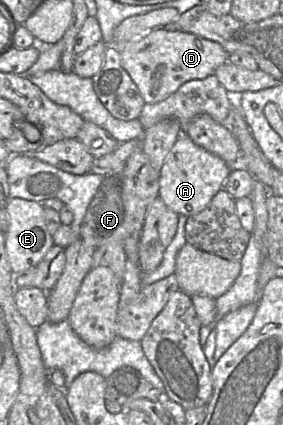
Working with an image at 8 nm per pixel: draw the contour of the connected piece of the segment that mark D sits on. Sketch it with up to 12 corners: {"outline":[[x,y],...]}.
{"outline":[[155,29],[120,49],[144,102],[229,61],[221,44]]}

